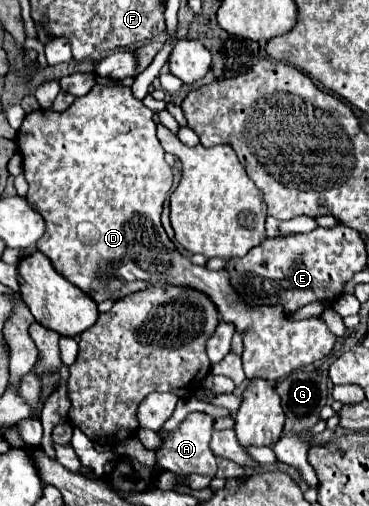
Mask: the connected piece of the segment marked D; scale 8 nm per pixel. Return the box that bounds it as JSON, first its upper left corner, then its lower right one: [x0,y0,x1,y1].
[17,84,337,380]

